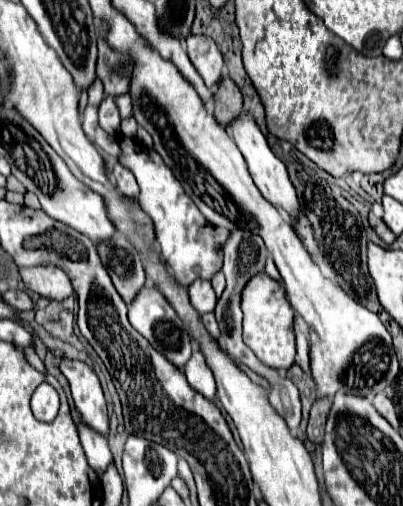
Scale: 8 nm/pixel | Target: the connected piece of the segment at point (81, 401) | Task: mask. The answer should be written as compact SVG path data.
M69 358L59 364L59 370L71 384L71 396L77 412L81 414L81 420L87 422L87 426L91 426L95 432L107 436L109 418L97 374L87 364Z

